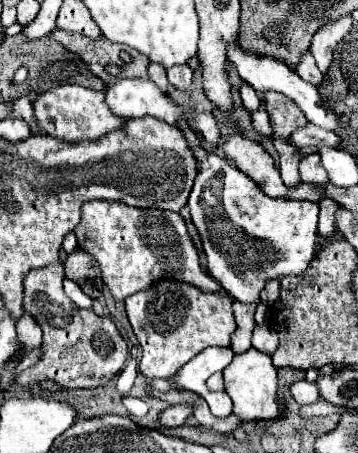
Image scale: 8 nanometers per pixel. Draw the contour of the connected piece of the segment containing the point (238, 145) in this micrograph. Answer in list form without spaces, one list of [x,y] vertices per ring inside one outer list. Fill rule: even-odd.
[[[231,133],[223,149],[227,159],[235,163],[235,167],[241,169],[245,175],[249,175],[267,197],[273,197],[273,199],[295,197],[295,199],[307,199],[315,203],[321,197],[325,197],[323,187],[317,187],[317,185],[301,185],[297,189],[287,189],[281,181],[279,171],[273,165],[271,155],[261,145],[257,145],[255,141],[239,133]]]

